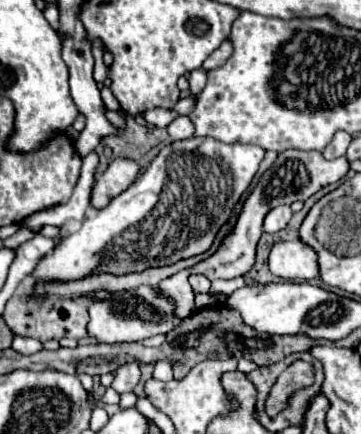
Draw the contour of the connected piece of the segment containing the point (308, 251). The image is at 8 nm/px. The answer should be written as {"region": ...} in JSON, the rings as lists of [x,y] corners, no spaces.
{"region":[[[301,239],[281,241],[269,253],[269,269],[273,275],[291,281],[309,281],[319,275],[317,251]]]}

